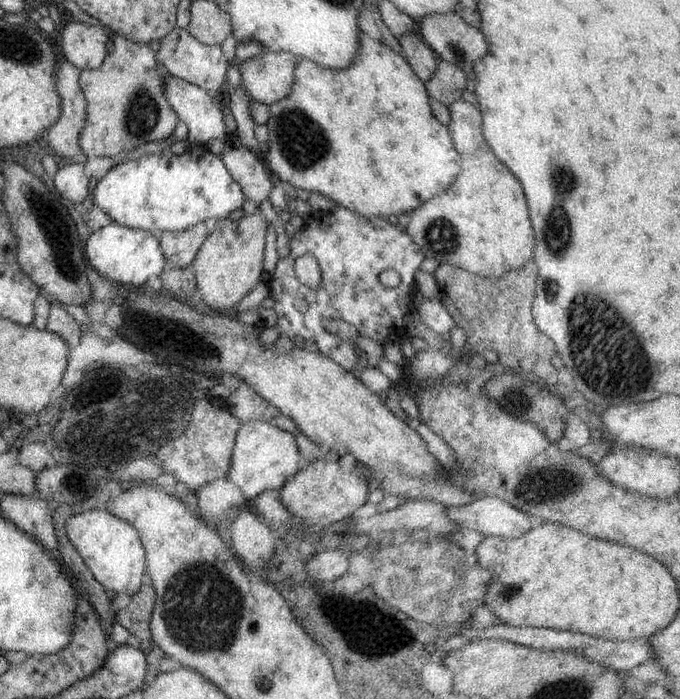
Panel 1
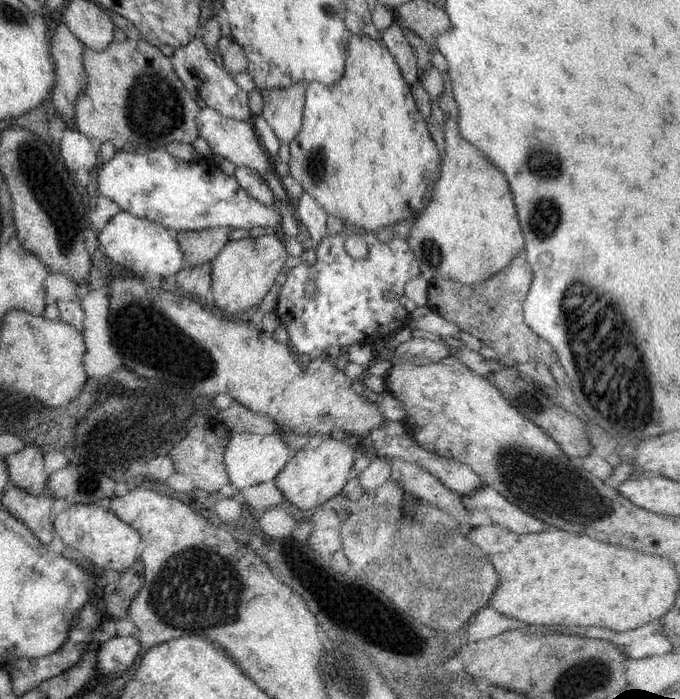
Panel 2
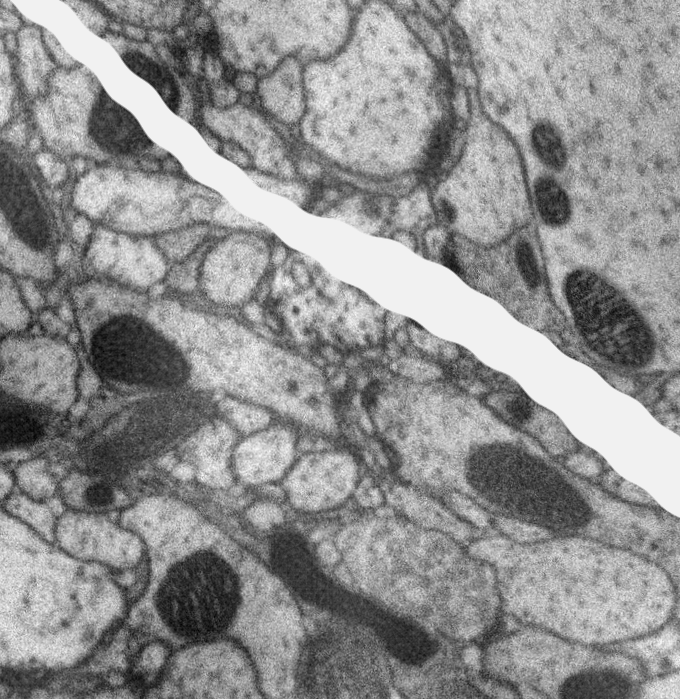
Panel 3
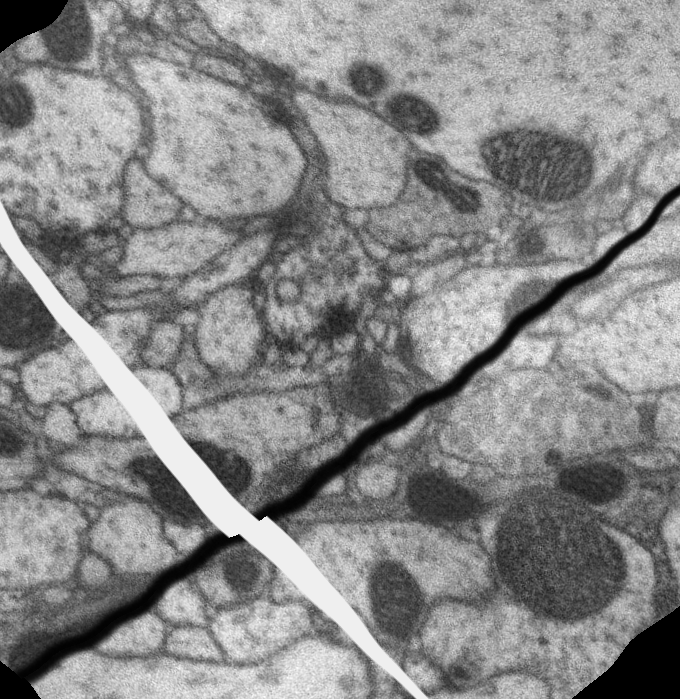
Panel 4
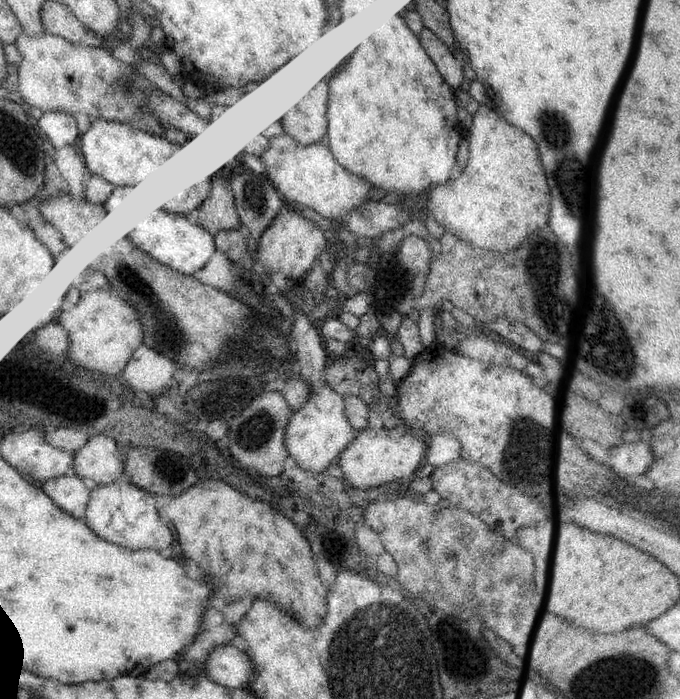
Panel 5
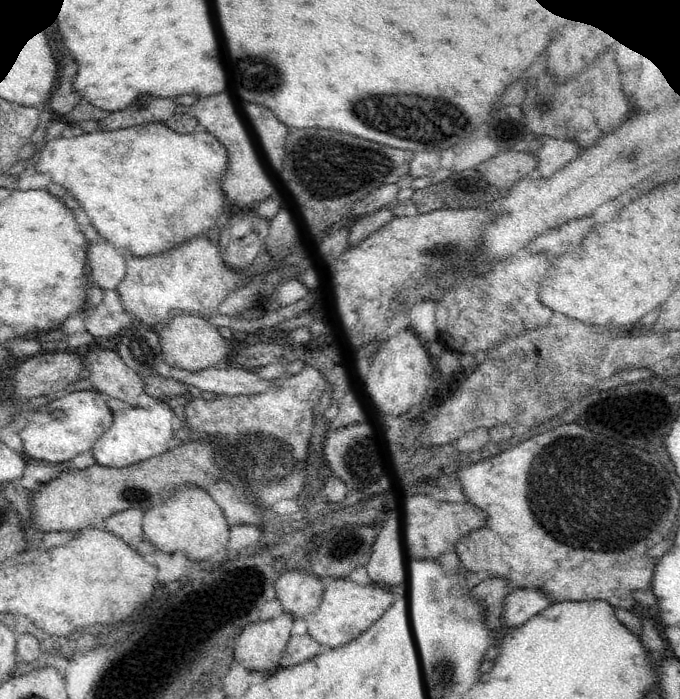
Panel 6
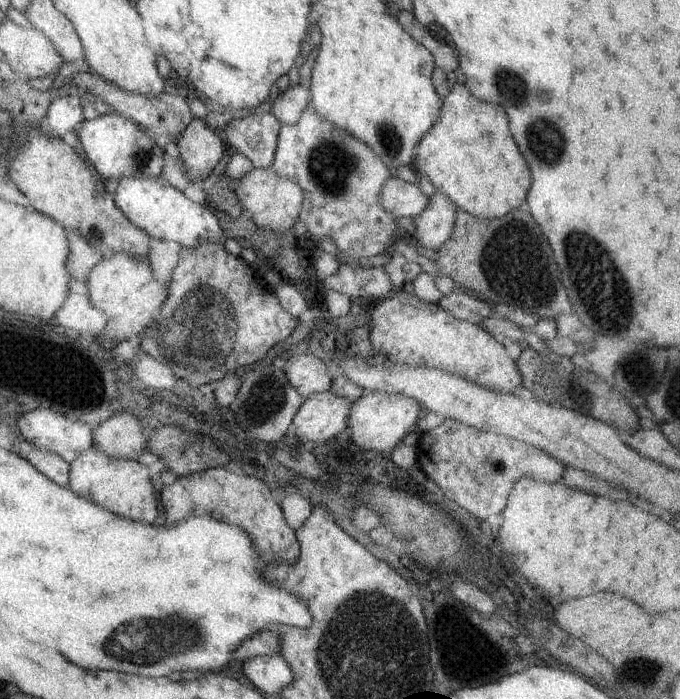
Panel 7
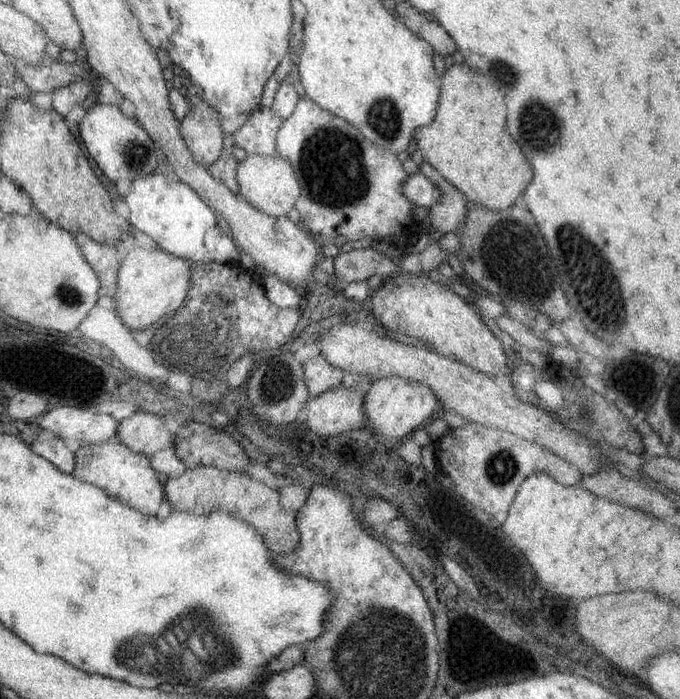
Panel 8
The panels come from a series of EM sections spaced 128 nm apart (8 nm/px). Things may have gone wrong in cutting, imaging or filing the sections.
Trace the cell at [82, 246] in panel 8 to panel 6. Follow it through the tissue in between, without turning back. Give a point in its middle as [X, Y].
[126, 526]

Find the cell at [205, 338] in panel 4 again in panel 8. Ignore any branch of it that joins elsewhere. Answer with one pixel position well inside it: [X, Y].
[269, 184]

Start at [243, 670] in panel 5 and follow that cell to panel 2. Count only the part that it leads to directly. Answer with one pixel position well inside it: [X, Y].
[115, 655]

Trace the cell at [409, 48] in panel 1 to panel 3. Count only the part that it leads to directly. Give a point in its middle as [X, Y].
[434, 42]

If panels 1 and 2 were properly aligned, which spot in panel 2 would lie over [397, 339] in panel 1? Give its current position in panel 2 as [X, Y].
[387, 344]

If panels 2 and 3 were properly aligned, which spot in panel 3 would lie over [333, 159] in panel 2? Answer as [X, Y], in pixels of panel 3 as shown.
[341, 132]

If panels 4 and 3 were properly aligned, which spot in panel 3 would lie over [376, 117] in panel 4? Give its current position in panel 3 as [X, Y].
[524, 161]

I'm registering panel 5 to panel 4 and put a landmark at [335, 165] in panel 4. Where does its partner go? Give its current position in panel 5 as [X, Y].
[465, 197]

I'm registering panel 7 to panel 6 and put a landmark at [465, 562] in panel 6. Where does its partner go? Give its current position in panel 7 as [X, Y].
[247, 592]

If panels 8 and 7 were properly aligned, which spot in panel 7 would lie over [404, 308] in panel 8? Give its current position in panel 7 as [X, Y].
[410, 319]

